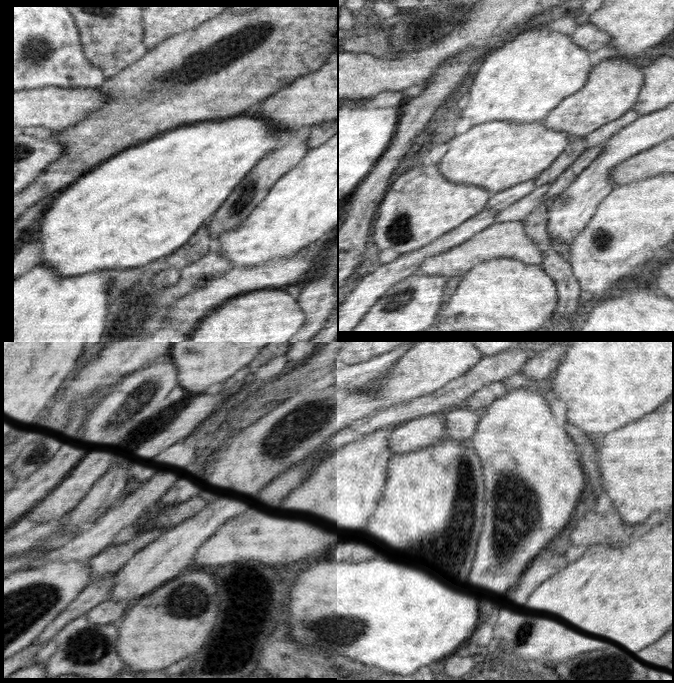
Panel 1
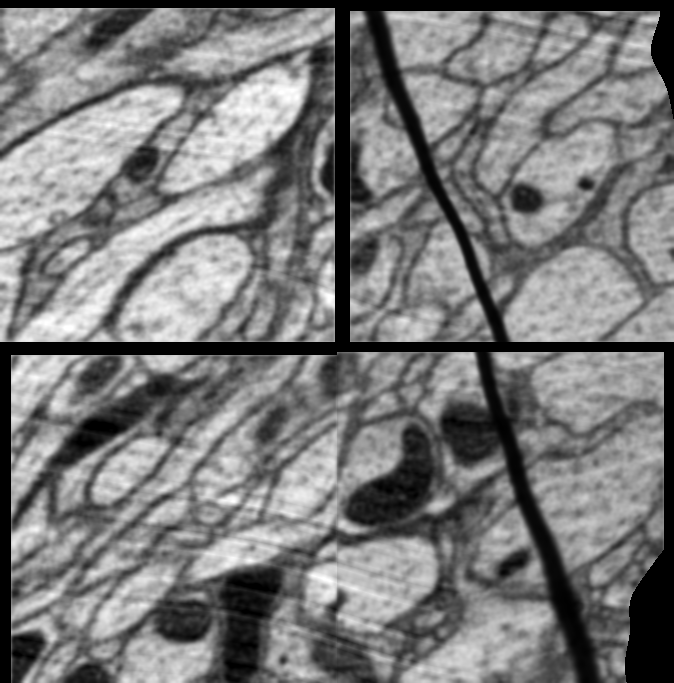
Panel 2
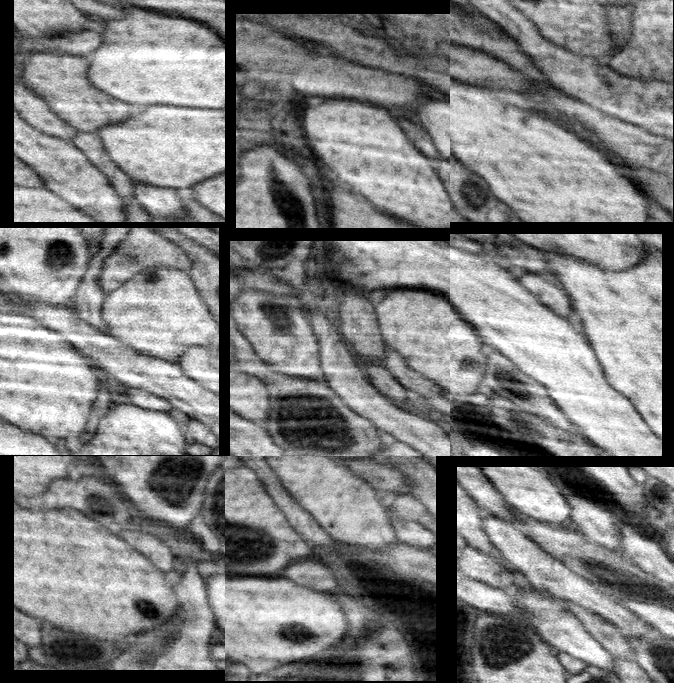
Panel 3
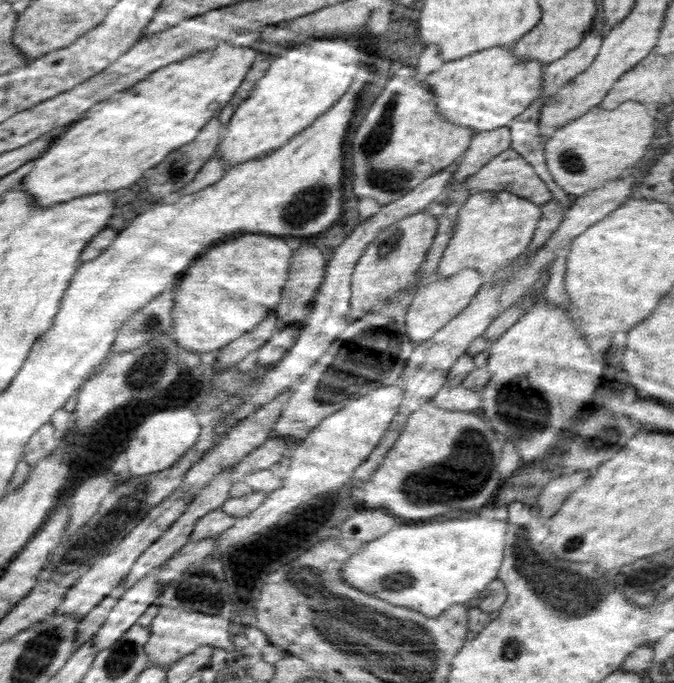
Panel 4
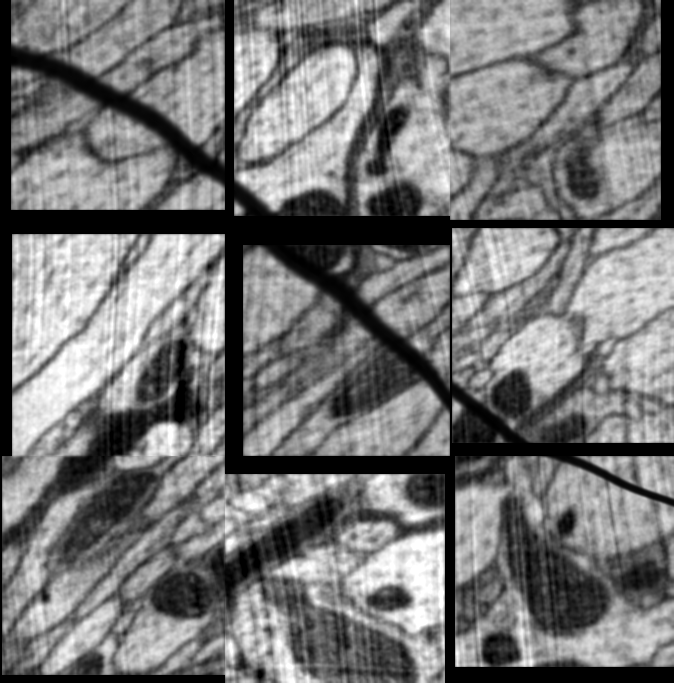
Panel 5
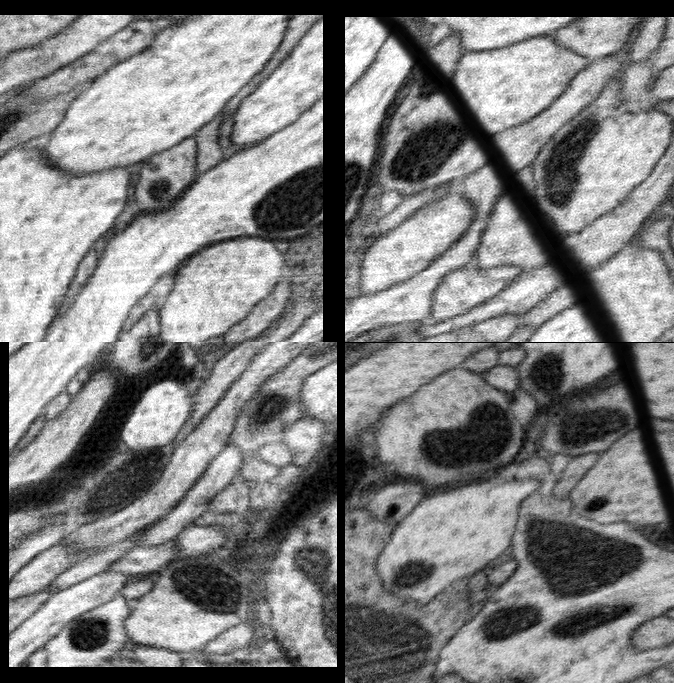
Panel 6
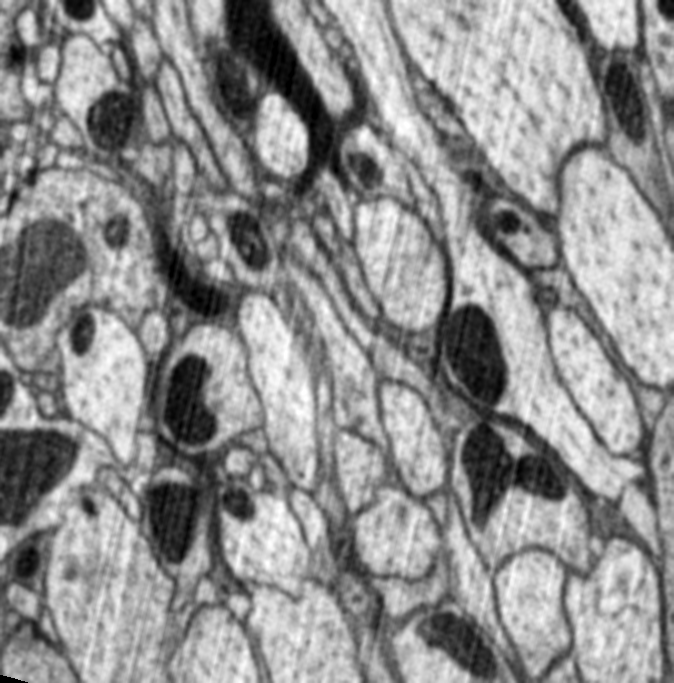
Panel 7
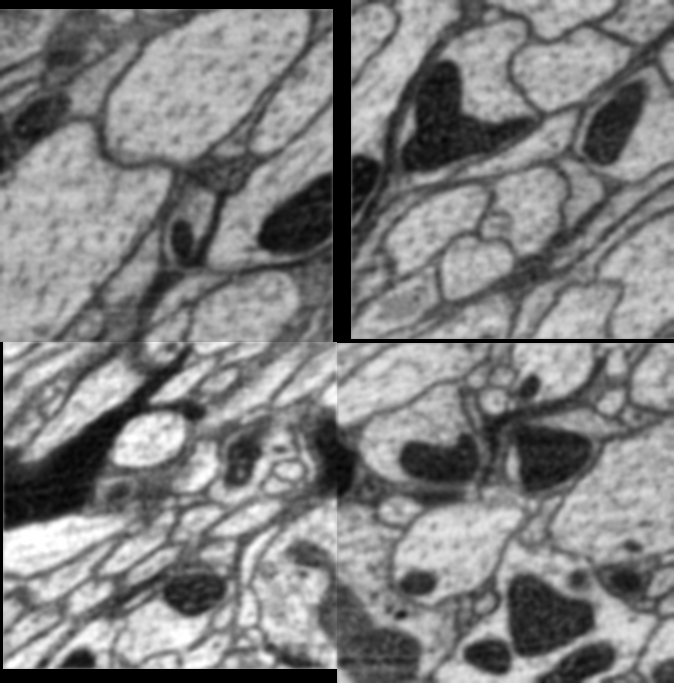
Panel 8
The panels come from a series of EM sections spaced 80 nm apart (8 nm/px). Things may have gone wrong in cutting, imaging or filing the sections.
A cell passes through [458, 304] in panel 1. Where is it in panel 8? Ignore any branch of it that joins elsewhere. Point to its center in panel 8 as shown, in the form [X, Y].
[527, 209]

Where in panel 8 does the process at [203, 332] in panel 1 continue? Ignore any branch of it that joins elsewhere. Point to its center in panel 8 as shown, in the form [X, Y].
[231, 323]

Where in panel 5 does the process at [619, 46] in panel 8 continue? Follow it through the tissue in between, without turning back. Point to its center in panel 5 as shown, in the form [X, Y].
[488, 111]

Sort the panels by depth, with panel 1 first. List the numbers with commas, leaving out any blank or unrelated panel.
1, 2, 3, 4, 5, 6, 7, 8

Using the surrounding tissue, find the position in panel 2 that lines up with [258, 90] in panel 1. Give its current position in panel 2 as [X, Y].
[142, 66]

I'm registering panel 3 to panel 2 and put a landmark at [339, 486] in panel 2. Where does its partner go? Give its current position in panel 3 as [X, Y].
[286, 525]

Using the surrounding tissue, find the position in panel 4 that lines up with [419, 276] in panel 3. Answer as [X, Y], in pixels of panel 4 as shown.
[241, 217]

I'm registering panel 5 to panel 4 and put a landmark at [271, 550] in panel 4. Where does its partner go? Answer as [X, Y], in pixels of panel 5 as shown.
[251, 569]

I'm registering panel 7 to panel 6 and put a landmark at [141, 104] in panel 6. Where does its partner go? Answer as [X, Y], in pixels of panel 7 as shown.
[610, 231]

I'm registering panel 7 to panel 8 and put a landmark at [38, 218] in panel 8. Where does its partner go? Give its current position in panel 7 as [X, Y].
[539, 71]

